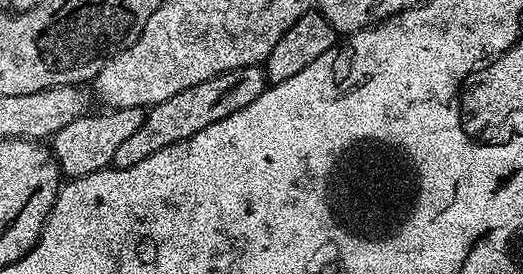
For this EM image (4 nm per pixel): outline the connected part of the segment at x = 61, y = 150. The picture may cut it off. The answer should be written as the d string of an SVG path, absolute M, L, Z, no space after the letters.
M114 108L108 109L107 114L88 113L82 118L73 120L73 124L65 124L50 139L49 149L55 155L55 162L59 166L59 173L64 179L89 176L98 170L105 170L111 166L113 155L117 153L117 147L137 132L143 123L144 111L140 108Z

